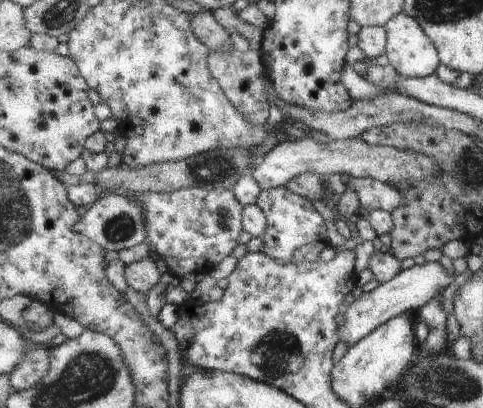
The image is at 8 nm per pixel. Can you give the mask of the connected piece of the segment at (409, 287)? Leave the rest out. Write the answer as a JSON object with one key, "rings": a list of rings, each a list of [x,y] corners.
{"rings":[[[425,262],[423,265],[414,265],[410,269],[403,269],[403,272],[393,280],[380,284],[372,291],[350,300],[345,316],[346,321],[339,327],[339,341],[347,344],[350,348],[393,318],[419,311],[433,298],[437,298],[453,282],[454,278],[455,274],[449,274],[438,262]]]}

